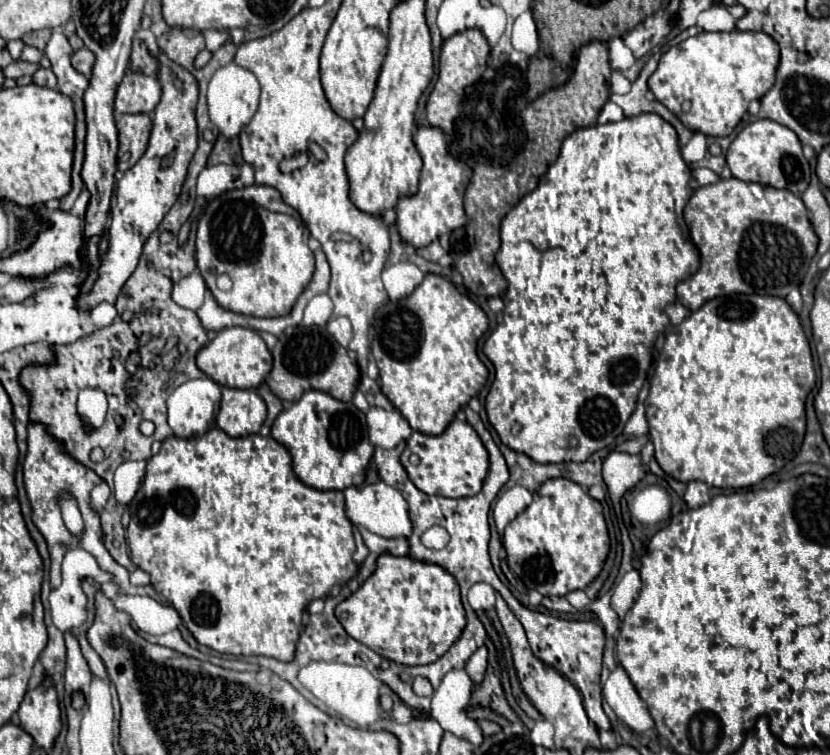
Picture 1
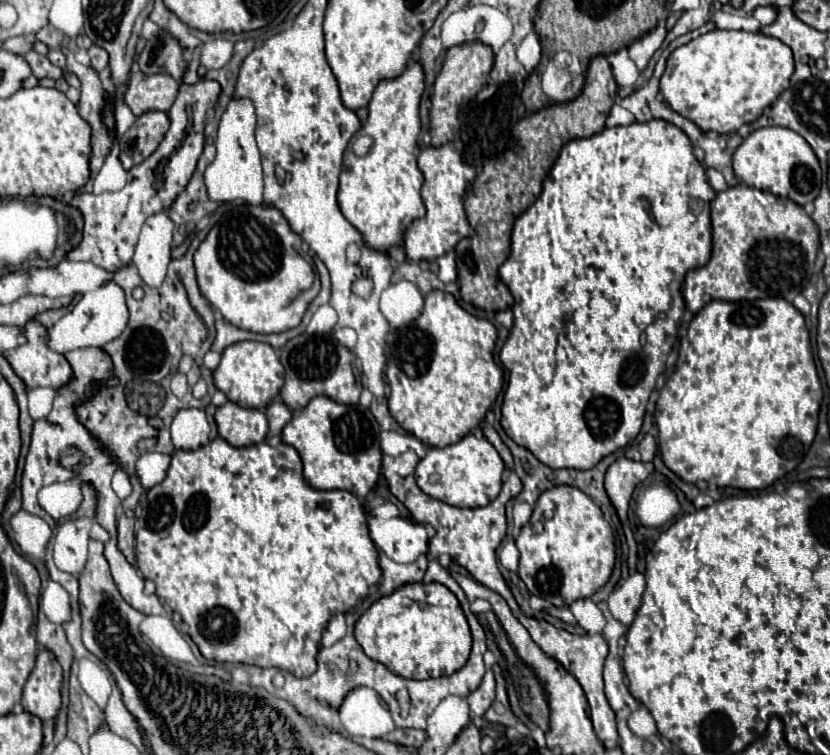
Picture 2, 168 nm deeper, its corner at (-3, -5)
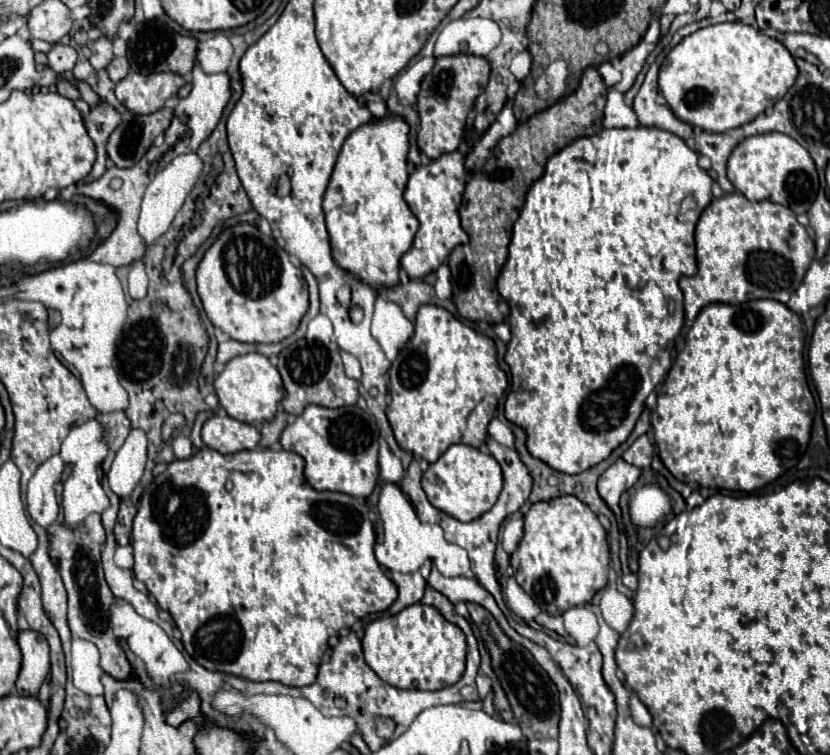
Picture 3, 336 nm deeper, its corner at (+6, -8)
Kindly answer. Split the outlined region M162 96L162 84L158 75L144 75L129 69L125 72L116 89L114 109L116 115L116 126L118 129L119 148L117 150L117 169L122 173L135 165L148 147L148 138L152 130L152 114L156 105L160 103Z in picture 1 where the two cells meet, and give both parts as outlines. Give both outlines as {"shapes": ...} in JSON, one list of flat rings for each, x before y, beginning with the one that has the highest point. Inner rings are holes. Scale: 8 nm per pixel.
{"shapes":[[[129,69,116,89,115,114,154,114,161,96,158,75,144,75]],[[117,114,119,148,117,150,117,169,122,173,135,165,148,147,152,130,152,114]]]}

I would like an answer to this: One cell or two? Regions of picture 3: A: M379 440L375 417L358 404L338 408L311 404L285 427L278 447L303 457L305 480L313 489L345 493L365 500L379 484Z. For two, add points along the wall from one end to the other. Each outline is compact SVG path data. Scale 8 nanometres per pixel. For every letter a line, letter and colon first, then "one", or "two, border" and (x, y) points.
A: one

